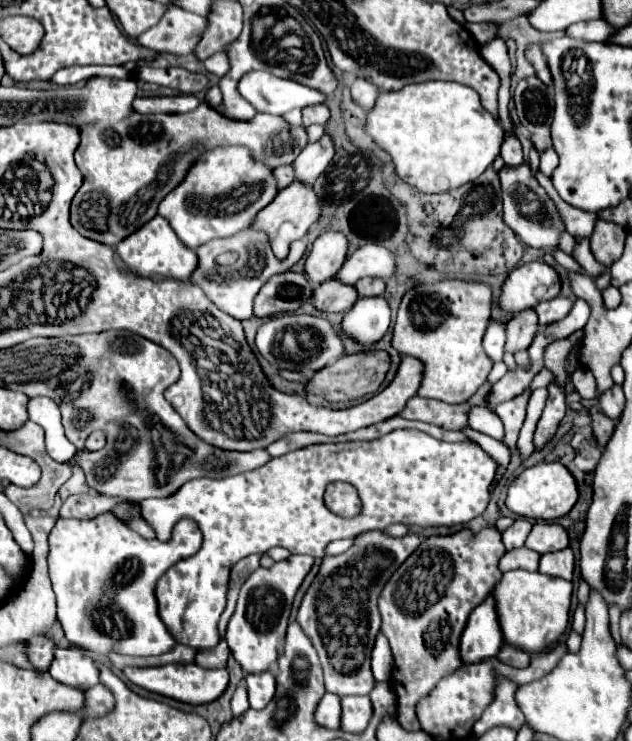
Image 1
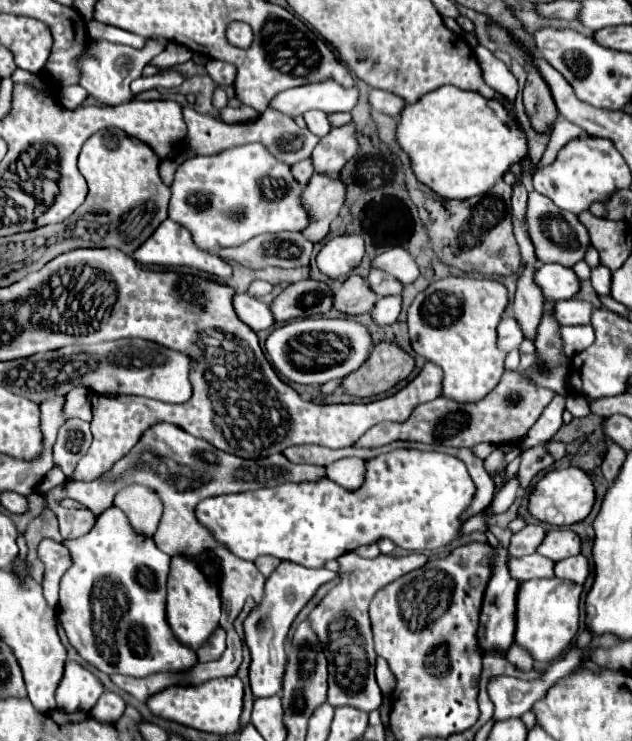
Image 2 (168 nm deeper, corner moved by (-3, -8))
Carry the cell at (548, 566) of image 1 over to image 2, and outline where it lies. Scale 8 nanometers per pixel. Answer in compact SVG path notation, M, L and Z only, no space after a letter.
M574 555L554 563L554 575L558 579L566 579L572 583L584 583L588 577L588 561L584 555Z

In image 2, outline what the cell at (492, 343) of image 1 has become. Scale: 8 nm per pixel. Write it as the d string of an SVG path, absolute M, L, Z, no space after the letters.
M506 315L498 325L498 349L504 353L510 353L520 347L522 339L524 339L524 335L522 335L516 319L512 319L512 315Z

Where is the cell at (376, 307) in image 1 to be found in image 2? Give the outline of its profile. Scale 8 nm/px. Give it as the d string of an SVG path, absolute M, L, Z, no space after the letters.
M382 297L382 299L378 299L378 303L376 303L374 309L370 311L372 321L374 321L378 327L392 325L392 323L398 319L400 303L402 303L400 297Z

